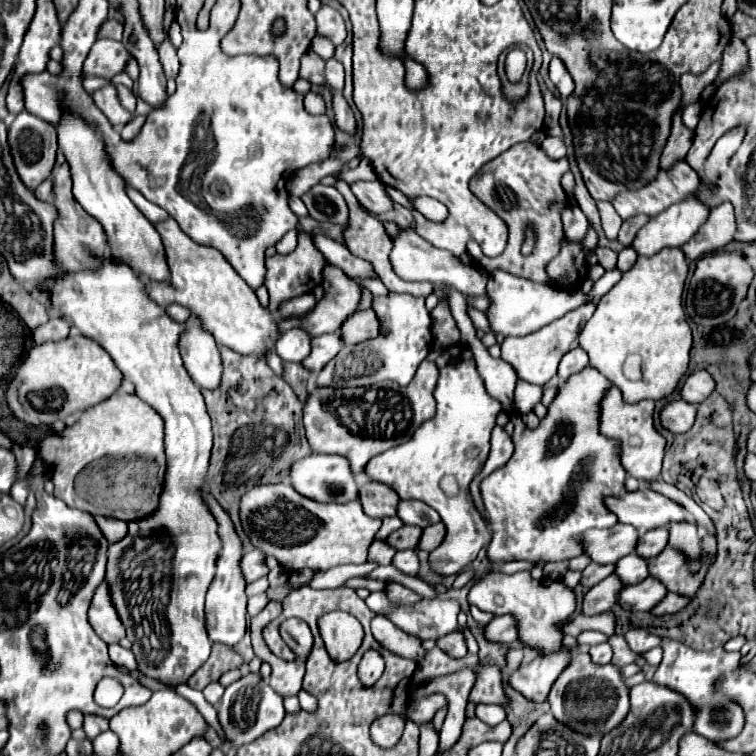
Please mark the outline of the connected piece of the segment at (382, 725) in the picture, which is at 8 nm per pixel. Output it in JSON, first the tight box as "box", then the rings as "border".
{"box":[370,715,404,747],"border":[[[382,715],[374,719],[370,725],[370,739],[378,743],[378,747],[394,747],[404,731],[404,719],[400,715]]]}

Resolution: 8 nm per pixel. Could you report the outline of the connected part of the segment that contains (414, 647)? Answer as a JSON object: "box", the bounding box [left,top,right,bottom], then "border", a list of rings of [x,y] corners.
{"box":[372,617,426,659],"border":[[[374,617],[372,619],[372,635],[390,651],[406,657],[406,659],[422,659],[420,655],[424,655],[426,651],[420,647],[420,641],[416,641],[416,637],[406,635],[402,629],[398,629],[392,621],[388,621],[386,617]]]}

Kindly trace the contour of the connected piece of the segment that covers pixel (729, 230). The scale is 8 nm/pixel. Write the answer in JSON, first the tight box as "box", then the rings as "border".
{"box":[684,203,736,261],"border":[[[722,203],[712,209],[708,221],[700,227],[700,231],[684,243],[684,255],[692,261],[700,259],[702,255],[716,253],[724,249],[730,241],[734,241],[736,231],[736,217],[732,203]]]}

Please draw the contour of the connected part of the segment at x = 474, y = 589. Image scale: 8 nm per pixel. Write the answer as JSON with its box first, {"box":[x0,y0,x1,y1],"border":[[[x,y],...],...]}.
{"box":[468,569,576,653],"border":[[[496,569],[484,571],[472,581],[468,603],[476,605],[482,611],[490,611],[494,615],[514,615],[518,619],[518,635],[524,645],[542,647],[544,653],[552,653],[560,647],[560,623],[570,619],[576,609],[576,599],[570,587],[564,587],[560,581],[554,579],[540,579],[532,581],[528,571],[520,571],[514,575],[500,573]]]}

